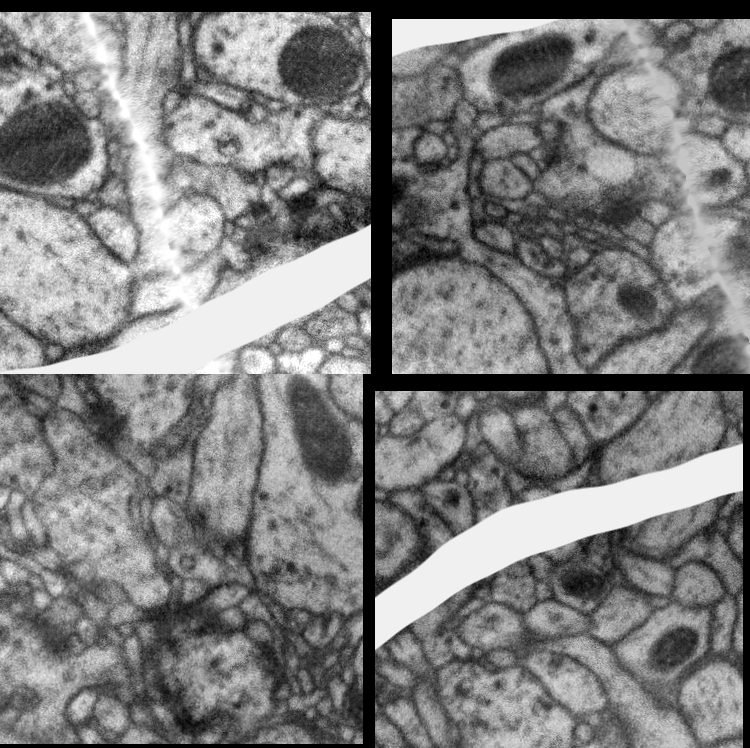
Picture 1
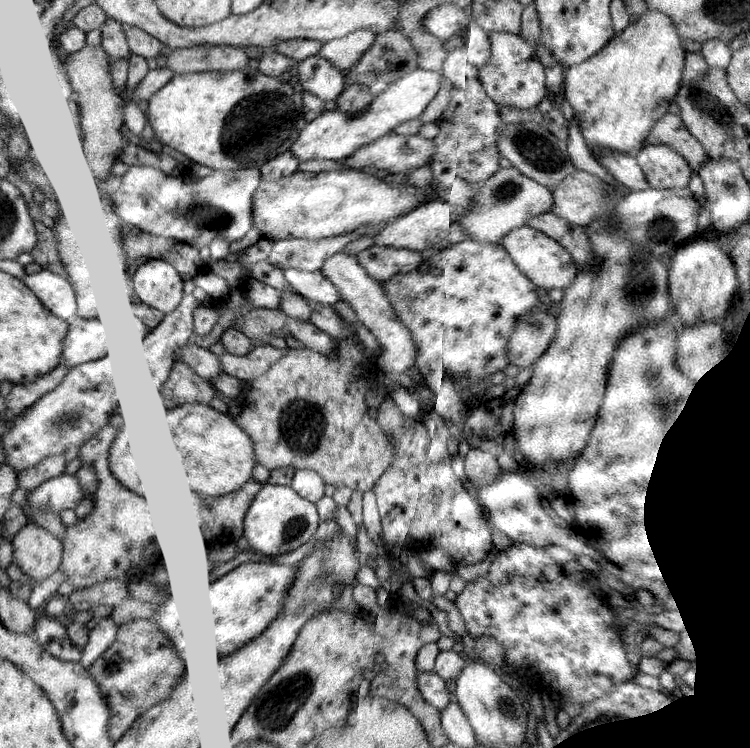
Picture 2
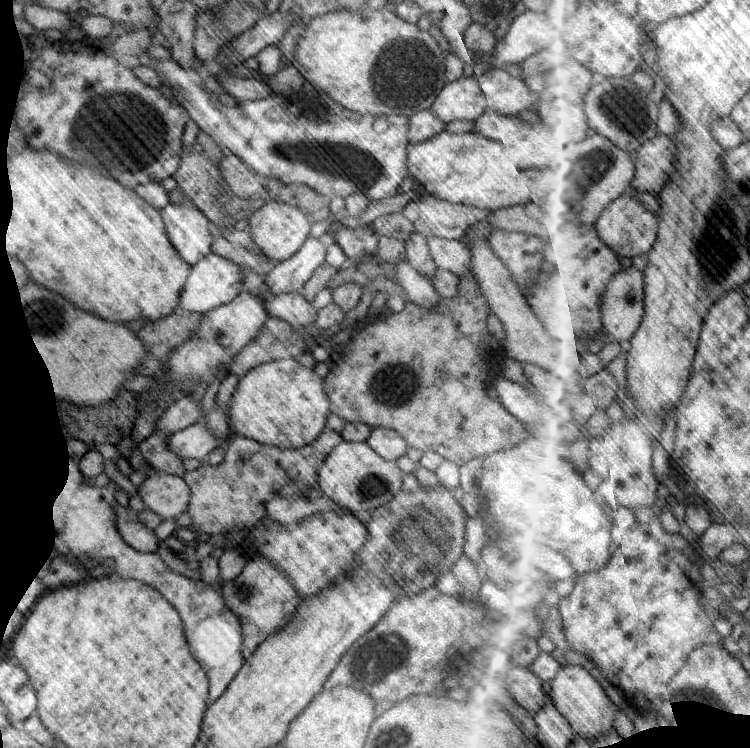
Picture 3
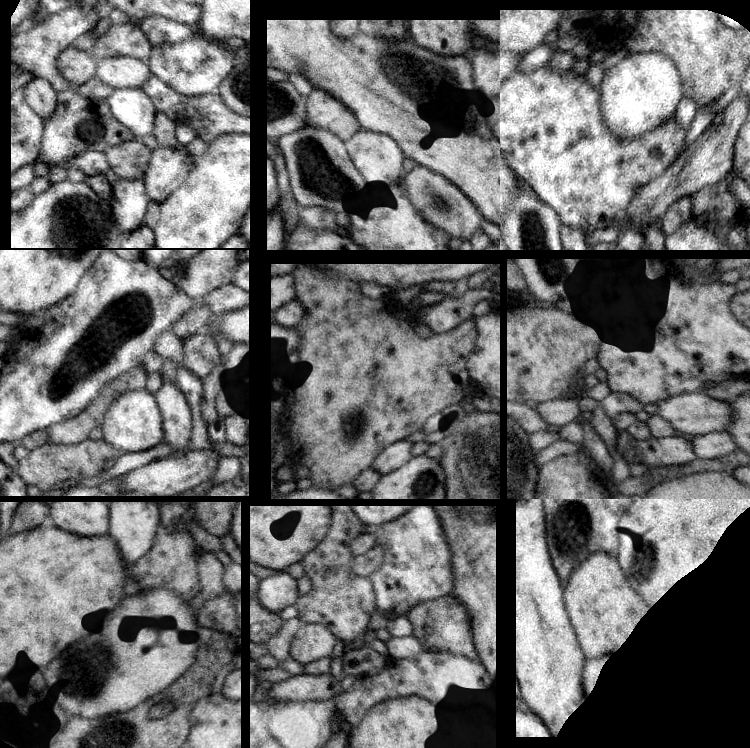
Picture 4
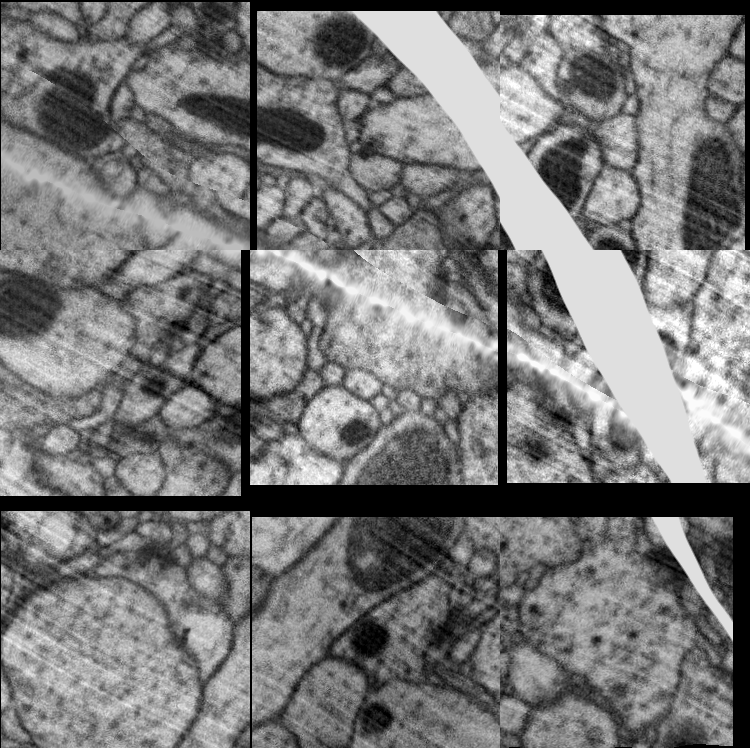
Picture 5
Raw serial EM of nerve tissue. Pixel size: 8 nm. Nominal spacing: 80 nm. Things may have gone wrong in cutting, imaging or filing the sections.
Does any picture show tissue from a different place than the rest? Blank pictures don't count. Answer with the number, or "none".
none

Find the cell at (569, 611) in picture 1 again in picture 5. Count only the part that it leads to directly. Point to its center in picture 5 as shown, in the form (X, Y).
(561, 165)

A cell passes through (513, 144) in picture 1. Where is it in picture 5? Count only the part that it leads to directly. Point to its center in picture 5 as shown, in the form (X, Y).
(190, 408)

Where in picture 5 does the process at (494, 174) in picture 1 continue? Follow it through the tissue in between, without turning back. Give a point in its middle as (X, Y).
(144, 474)

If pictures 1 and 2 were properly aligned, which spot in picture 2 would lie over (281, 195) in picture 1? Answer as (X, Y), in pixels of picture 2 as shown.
(222, 255)

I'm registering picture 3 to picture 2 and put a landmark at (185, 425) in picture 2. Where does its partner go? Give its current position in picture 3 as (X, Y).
(273, 381)

